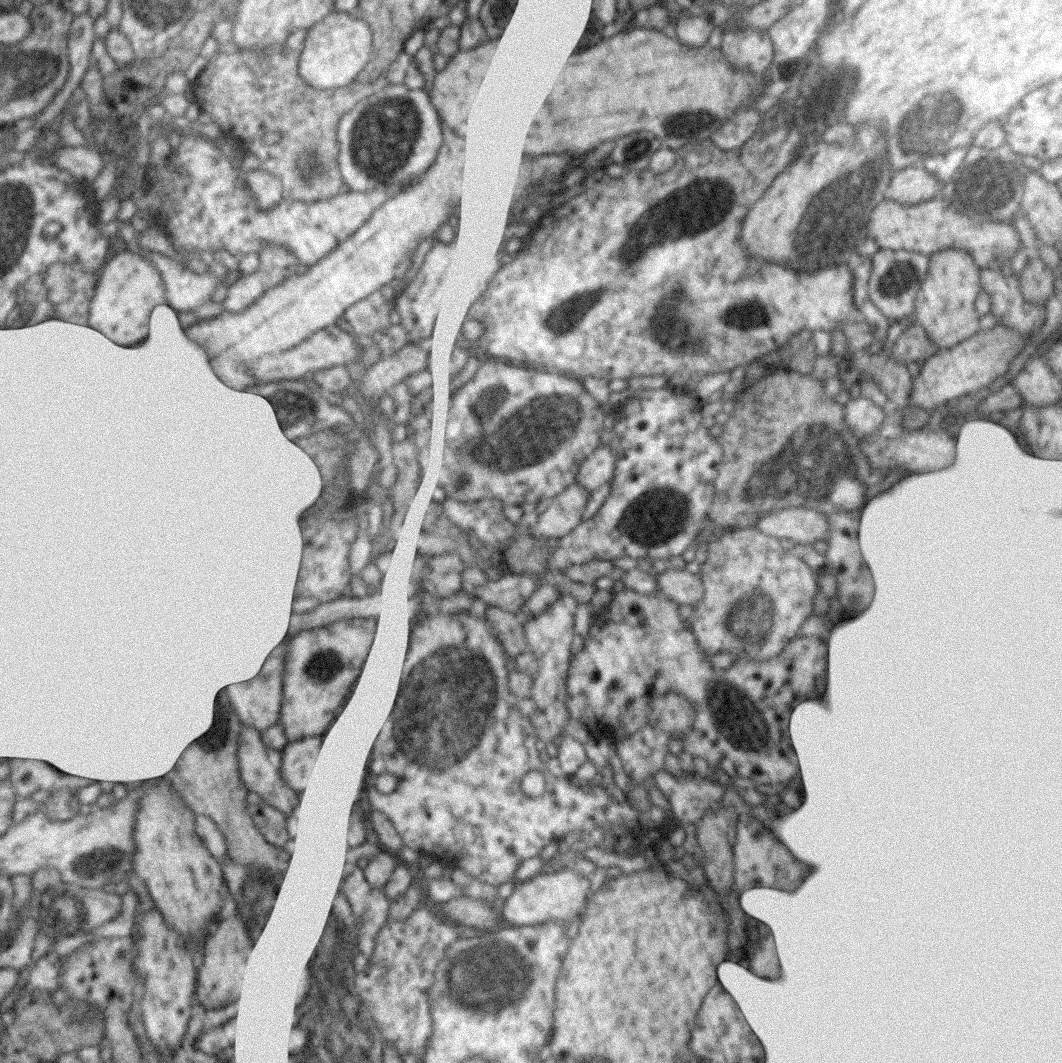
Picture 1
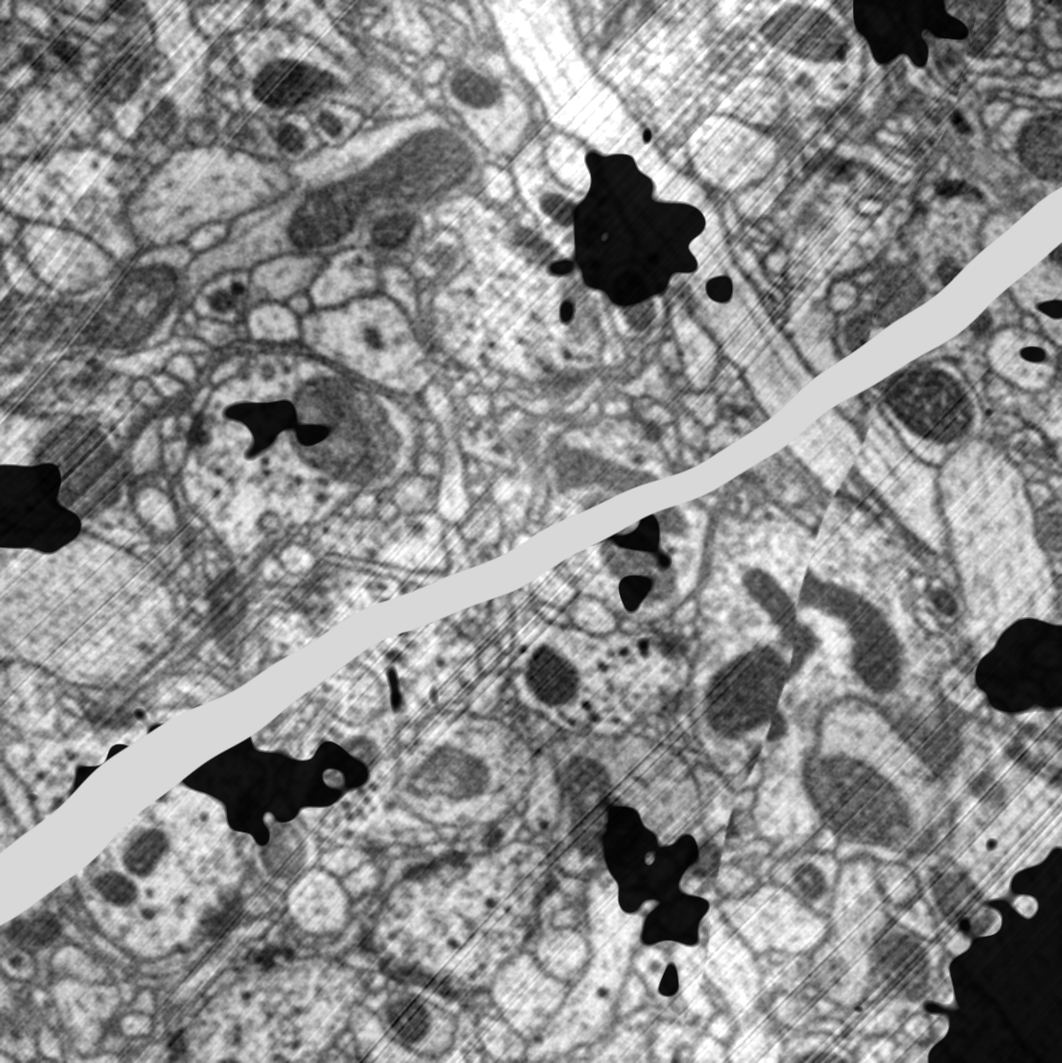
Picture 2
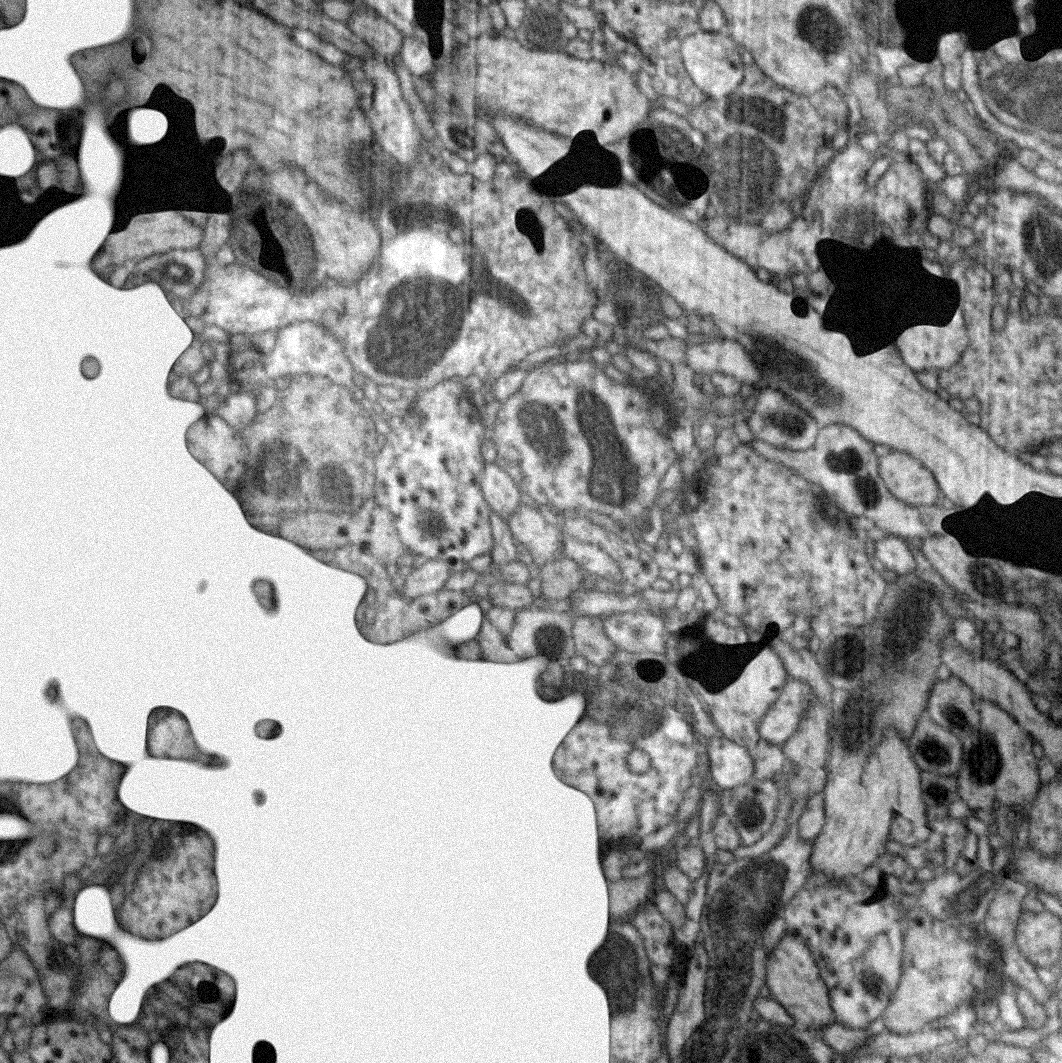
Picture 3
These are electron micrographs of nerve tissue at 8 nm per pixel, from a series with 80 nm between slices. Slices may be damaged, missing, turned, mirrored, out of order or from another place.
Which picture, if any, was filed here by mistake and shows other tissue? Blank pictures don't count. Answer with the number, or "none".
none

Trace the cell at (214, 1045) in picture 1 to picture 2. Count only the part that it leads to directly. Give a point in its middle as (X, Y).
(19, 276)

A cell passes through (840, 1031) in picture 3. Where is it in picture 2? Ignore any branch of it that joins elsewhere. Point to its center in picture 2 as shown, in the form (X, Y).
(5, 229)

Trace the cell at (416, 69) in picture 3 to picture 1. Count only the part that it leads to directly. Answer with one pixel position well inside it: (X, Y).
(695, 31)

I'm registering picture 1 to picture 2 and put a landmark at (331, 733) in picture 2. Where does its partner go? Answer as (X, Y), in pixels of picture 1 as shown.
(713, 739)

